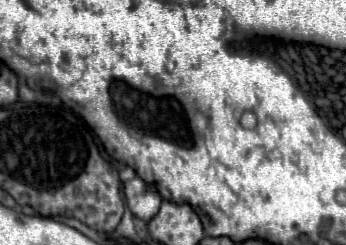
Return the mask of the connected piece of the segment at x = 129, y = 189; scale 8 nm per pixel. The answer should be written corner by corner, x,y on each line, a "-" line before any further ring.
140,176
124,182
124,198
126,198
126,204
132,210
132,214
146,222
152,220
152,216
156,216
156,212
160,210
160,204
162,204
156,184
144,182

